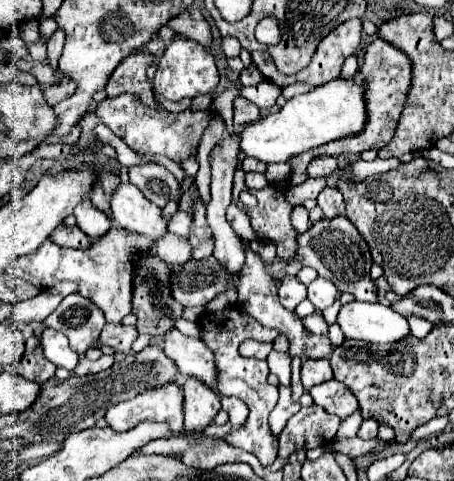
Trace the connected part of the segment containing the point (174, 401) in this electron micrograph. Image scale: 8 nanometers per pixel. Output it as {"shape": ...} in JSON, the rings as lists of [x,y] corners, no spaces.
{"shape":[[[166,384],[162,388],[156,390],[146,390],[142,394],[138,394],[136,398],[128,400],[128,402],[120,402],[112,408],[106,410],[104,420],[108,422],[108,426],[116,432],[128,430],[140,422],[164,422],[170,426],[172,436],[178,436],[182,432],[182,420],[184,420],[184,412],[182,412],[182,390],[178,384]]]}

